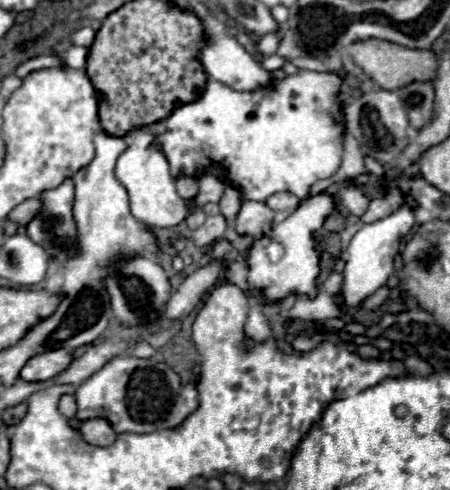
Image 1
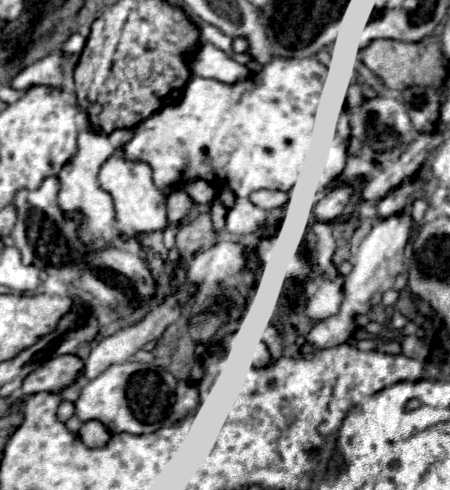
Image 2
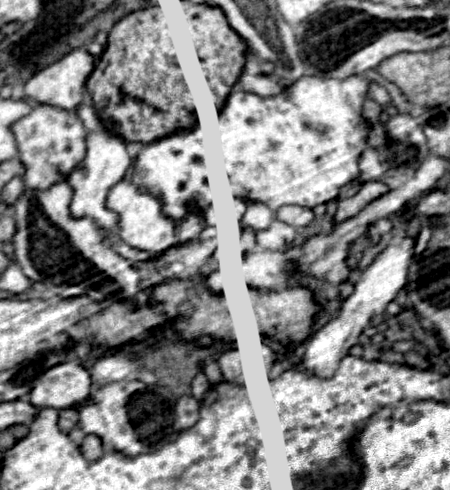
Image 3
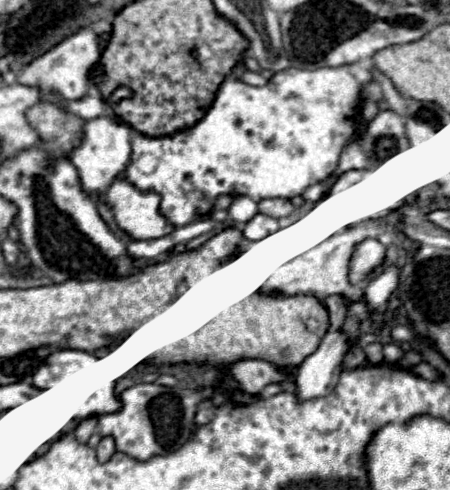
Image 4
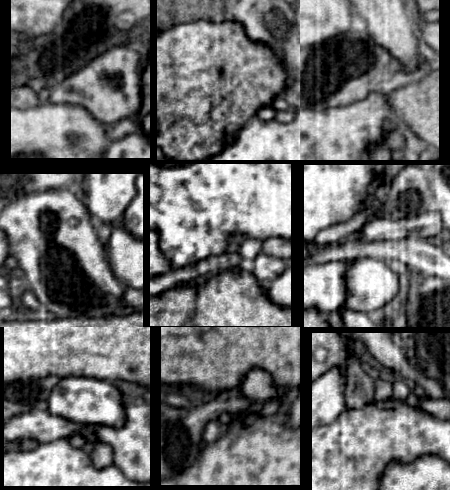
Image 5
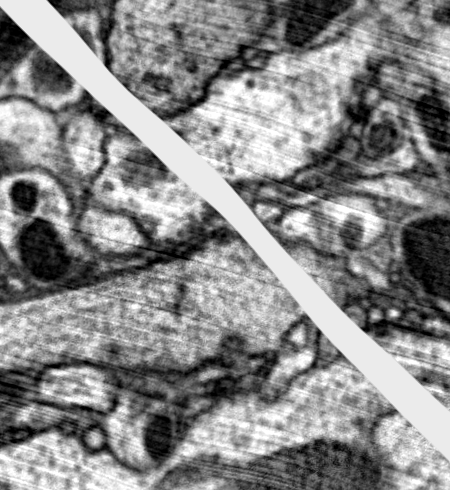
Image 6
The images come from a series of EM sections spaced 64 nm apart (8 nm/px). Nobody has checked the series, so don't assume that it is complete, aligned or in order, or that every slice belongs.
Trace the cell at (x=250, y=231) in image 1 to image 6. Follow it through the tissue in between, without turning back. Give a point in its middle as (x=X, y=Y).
(x=266, y=211)

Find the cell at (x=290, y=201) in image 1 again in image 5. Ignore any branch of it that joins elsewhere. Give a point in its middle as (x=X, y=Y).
(x=283, y=249)

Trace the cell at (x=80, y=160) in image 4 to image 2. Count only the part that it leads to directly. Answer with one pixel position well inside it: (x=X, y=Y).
(x=79, y=189)

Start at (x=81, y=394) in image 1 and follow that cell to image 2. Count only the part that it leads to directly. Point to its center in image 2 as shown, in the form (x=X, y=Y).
(x=129, y=398)

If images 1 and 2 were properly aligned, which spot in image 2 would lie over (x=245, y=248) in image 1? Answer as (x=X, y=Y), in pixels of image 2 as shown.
(x=235, y=245)

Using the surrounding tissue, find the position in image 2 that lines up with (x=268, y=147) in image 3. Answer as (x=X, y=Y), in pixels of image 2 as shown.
(x=235, y=132)

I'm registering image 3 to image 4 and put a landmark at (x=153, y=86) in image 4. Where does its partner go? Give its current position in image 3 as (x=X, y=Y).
(x=150, y=96)

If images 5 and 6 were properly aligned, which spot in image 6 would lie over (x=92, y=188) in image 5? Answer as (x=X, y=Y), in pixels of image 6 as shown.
(x=62, y=159)

